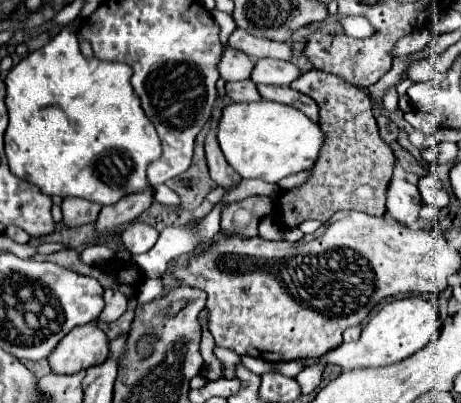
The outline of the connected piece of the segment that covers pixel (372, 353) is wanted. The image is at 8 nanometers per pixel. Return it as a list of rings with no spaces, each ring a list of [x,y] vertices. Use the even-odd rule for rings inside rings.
[[[401,298],[387,302],[377,316],[373,316],[357,342],[341,344],[333,352],[325,354],[323,360],[335,362],[347,370],[353,368],[369,368],[369,366],[385,366],[385,364],[395,364],[417,350],[421,350],[427,342],[435,340],[437,334],[441,332],[441,320],[439,320],[439,308],[431,304],[429,300],[423,298]]]

